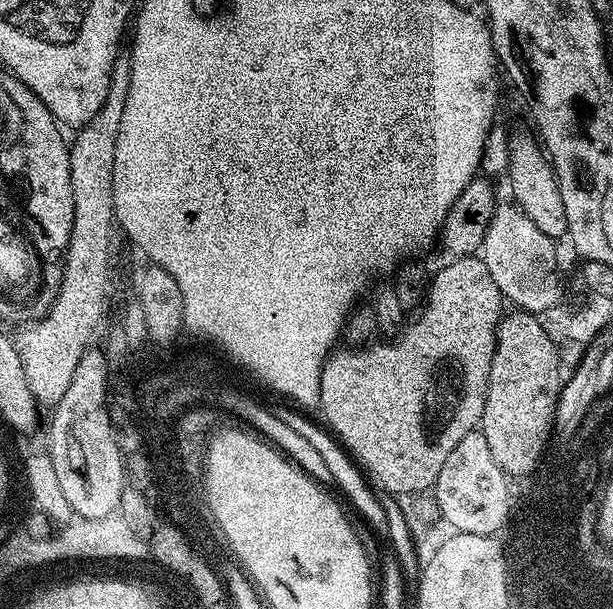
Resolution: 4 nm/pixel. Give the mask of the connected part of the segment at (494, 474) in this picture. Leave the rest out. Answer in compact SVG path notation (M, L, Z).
M477 429L466 433L466 437L454 445L452 452L444 456L442 473L438 473L434 496L441 517L448 522L453 532L462 534L490 533L494 527L505 526L508 521L504 504L496 498L502 493L505 481L504 471L494 461L483 431Z

